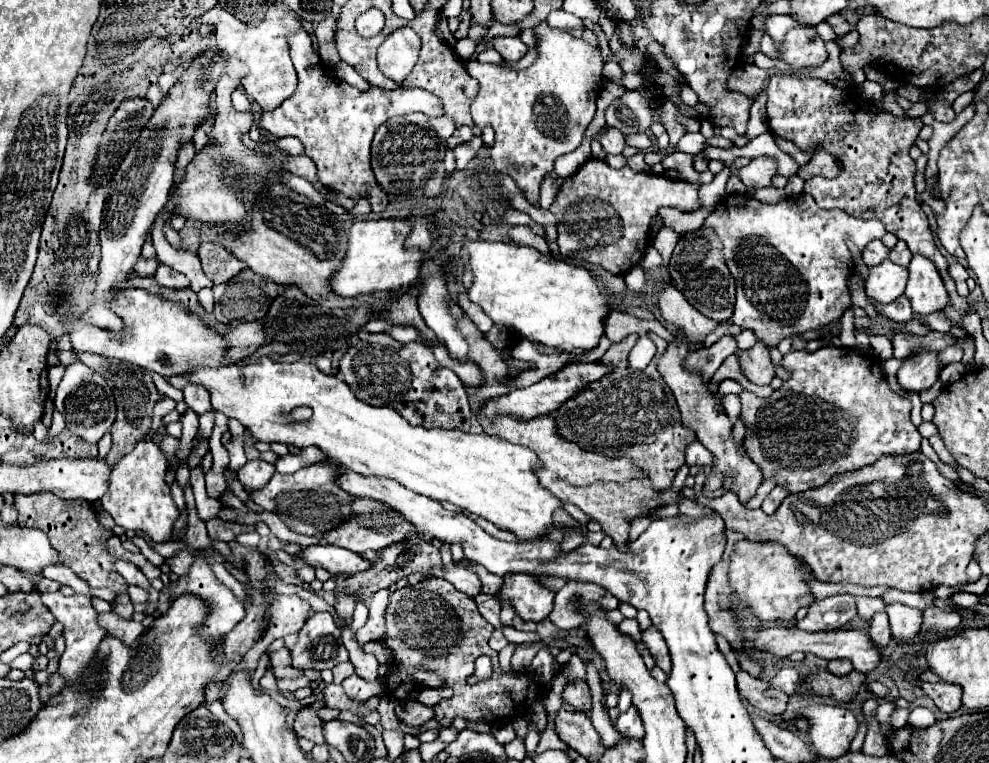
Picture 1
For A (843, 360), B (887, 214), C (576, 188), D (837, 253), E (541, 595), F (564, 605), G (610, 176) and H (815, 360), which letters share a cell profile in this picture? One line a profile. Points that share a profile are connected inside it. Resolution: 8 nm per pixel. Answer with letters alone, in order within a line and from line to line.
A H
B
C G
D
E
F

